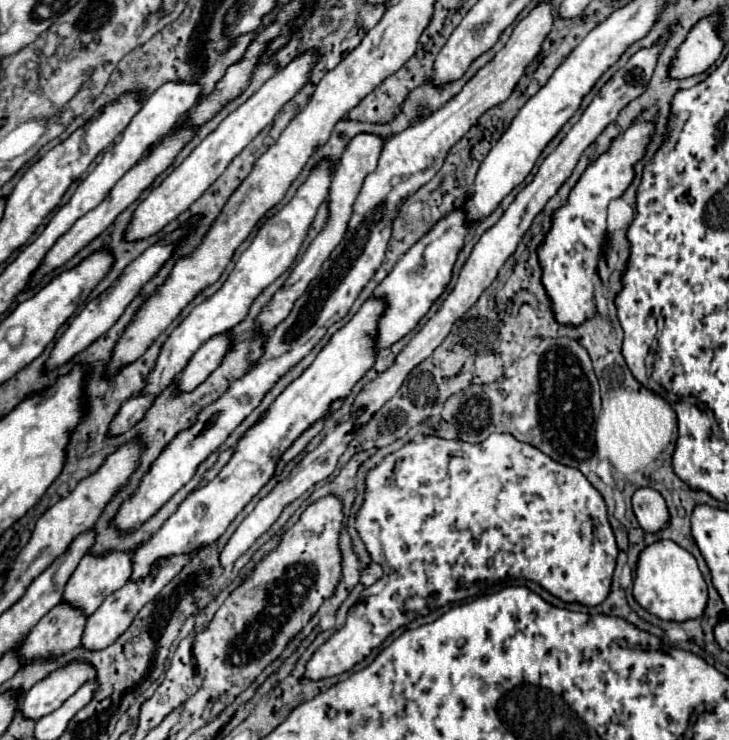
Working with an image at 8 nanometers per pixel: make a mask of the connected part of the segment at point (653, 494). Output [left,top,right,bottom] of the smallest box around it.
[633,489,667,533]

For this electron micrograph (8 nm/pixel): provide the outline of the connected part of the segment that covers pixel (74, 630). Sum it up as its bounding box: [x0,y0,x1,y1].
[19,601,87,663]

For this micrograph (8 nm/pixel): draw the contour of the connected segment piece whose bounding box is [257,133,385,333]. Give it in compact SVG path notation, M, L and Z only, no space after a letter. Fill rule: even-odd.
M359 133L351 139L351 143L347 145L347 149L343 151L341 159L339 159L339 165L335 169L335 177L333 177L333 183L331 183L331 191L329 191L329 199L327 199L327 205L329 205L329 217L327 217L327 223L325 227L321 229L321 233L313 239L313 243L309 245L309 249L305 251L303 259L297 263L297 267L291 271L289 279L285 281L285 285L273 295L271 303L259 313L259 331L263 333L269 333L271 329L275 329L293 309L295 301L305 293L305 289L309 287L309 283L315 279L315 275L319 273L321 265L329 259L331 251L341 243L345 231L347 231L347 223L351 219L351 211L353 211L353 203L359 195L359 189L361 189L361 183L365 179L367 173L375 171L377 167L377 159L379 159L379 153L383 149L383 143L385 139L383 137L377 137L375 133Z

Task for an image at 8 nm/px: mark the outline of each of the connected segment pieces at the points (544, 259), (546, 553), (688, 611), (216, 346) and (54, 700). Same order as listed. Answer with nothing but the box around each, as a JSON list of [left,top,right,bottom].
[[537,111,655,327],[307,435,617,679],[633,539,707,621],[179,333,231,391],[21,661,95,719]]

